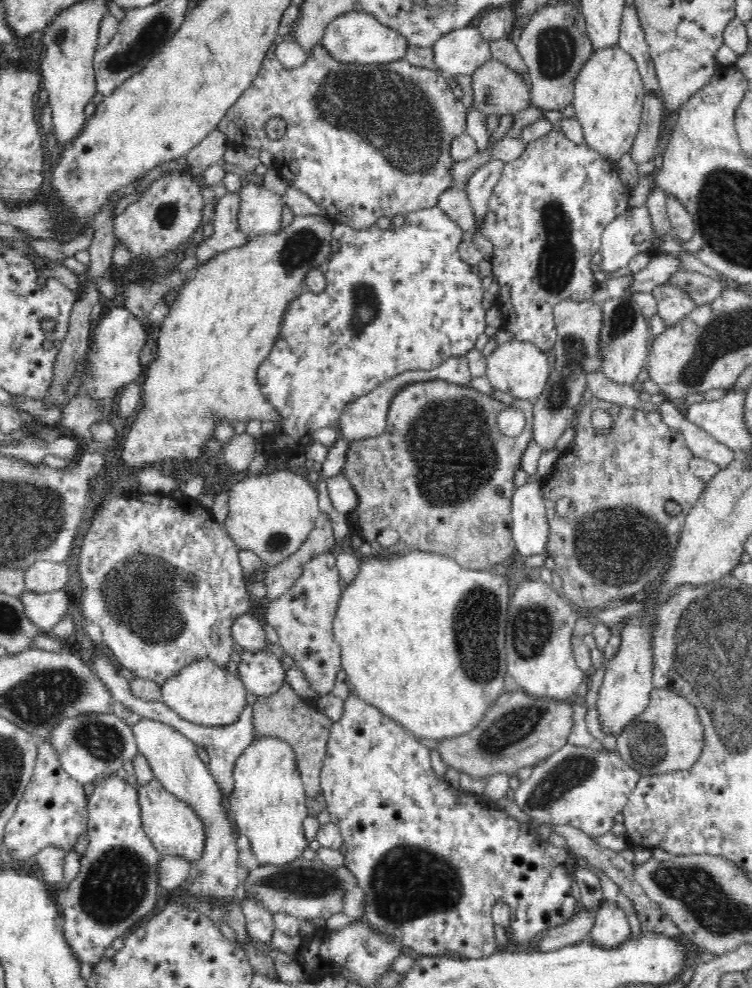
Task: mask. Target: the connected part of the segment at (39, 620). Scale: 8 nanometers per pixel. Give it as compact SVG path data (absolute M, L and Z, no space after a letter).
M26 590L20 597L25 615L44 633L51 634L56 624L64 617L68 617L70 600L66 591L38 594Z

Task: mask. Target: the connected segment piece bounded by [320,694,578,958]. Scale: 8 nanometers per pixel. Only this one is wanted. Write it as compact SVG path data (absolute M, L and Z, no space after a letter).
M351 694L344 701L342 718L333 722L328 736L328 748L324 754L323 768L320 772L322 797L327 804L331 823L340 829L346 847L345 866L356 878L359 888L366 892L366 918L374 928L380 928L380 933L394 936L406 948L414 950L416 954L424 957L432 954L452 954L462 958L486 958L500 949L496 940L496 930L492 919L492 907L502 901L508 905L510 923L514 931L515 941L526 942L544 934L548 929L561 926L578 913L576 901L572 895L573 872L578 867L577 856L572 850L556 848L546 839L537 835L531 824L524 824L506 814L498 804L498 800L483 799L471 796L460 789L447 784L444 777L436 775L432 769L431 756L428 746L424 745L421 738L400 726L395 720L377 710L375 706L364 702L361 698Z

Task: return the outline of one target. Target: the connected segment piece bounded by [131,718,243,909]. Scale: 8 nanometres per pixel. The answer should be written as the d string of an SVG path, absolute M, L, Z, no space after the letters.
M142 718L131 726L131 729L137 750L146 757L155 779L178 800L188 803L189 806L196 806L195 813L204 822L207 839L204 853L198 862L192 864L193 873L186 883L184 892L190 897L196 897L198 903L208 903L212 907L223 909L230 901L240 898L236 888L242 880L243 873L239 872L236 826L228 819L228 813L222 807L222 795L208 764L198 757L197 746L172 725Z

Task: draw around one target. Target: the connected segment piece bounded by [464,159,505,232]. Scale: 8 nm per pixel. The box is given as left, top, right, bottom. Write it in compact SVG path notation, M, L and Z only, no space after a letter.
M492 159L483 167L480 167L470 178L466 181L464 188L469 196L473 213L474 213L474 229L476 232L481 232L484 224L484 216L487 216L487 204L491 192L500 180L501 174L504 172L505 163L498 159Z

